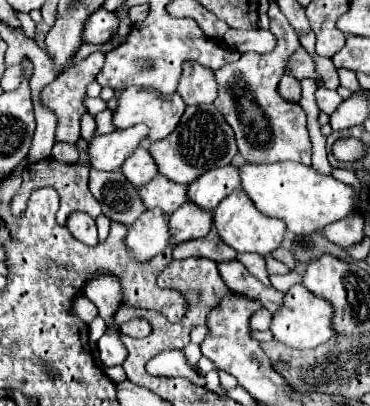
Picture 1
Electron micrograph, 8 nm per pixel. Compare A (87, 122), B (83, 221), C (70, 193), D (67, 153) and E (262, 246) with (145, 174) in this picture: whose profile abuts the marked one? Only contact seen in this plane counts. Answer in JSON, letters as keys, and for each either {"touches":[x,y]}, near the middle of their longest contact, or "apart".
{"A":"apart","B":"apart","C":"apart","D":"apart","E":"apart"}

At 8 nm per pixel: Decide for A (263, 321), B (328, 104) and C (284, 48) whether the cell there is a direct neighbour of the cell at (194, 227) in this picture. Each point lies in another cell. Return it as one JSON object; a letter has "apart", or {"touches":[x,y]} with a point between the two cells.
{"A":"apart","B":"apart","C":"apart"}

